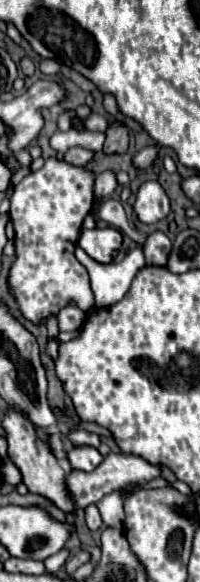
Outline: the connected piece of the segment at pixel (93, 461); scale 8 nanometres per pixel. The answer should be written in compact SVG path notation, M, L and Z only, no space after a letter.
M69 447L67 455L71 467L81 471L93 471L103 461L101 453L95 447Z

